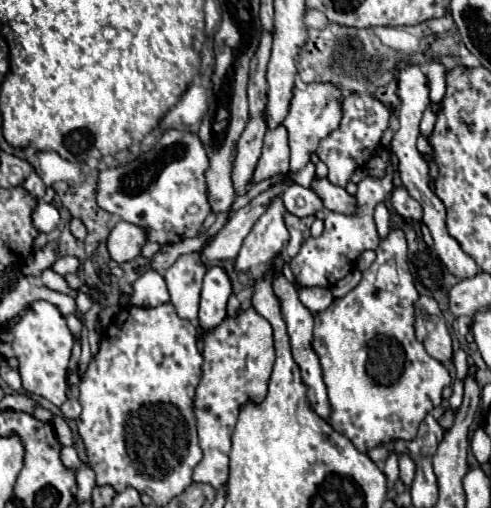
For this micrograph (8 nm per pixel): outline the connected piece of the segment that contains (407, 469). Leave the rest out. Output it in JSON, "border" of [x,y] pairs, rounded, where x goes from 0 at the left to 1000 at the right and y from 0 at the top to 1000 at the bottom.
{"border":[[[825,892],[811,894],[811,911],[813,911],[813,941],[827,959],[827,965],[835,965],[835,957],[841,949],[847,929],[845,909],[835,902],[833,896]]]}

